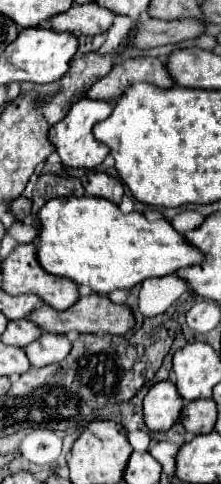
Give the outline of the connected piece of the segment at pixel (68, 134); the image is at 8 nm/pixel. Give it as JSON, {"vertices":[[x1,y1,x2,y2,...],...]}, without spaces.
{"vertices":[[82,98,80,102,76,102,70,108,70,112,66,114,66,118,62,118,56,126,52,126,52,130,50,130,50,142,56,146,56,152,60,154,62,162,66,166,94,170,96,166,102,164,102,160,108,156,108,146,100,146,100,142,96,142,96,138,92,138,92,126,96,122,108,118,110,112,112,112,112,104,110,102]]}

